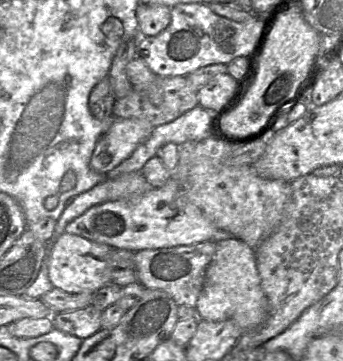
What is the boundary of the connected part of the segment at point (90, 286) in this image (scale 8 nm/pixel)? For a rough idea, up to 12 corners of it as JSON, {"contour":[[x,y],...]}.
{"contour":[[64,232],[48,243],[52,285],[95,293],[112,284],[114,248]]}

